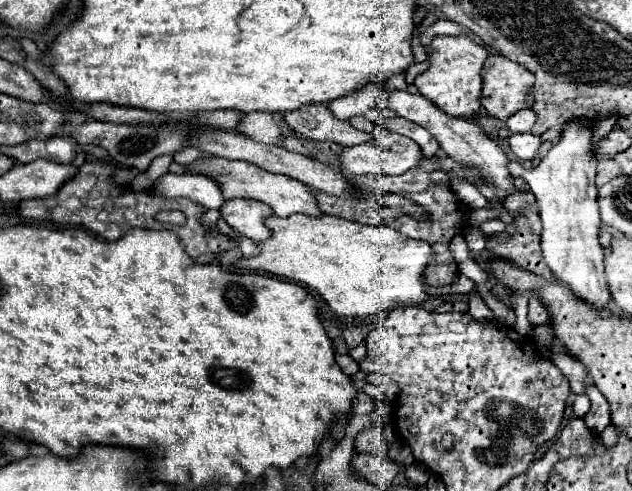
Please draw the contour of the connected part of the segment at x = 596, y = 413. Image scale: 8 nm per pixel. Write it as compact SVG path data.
M589 383L587 389L585 389L585 395L589 397L591 401L591 409L585 417L585 425L595 431L595 433L601 433L607 425L611 425L611 411L609 411L609 403L607 399L601 395L601 391Z

